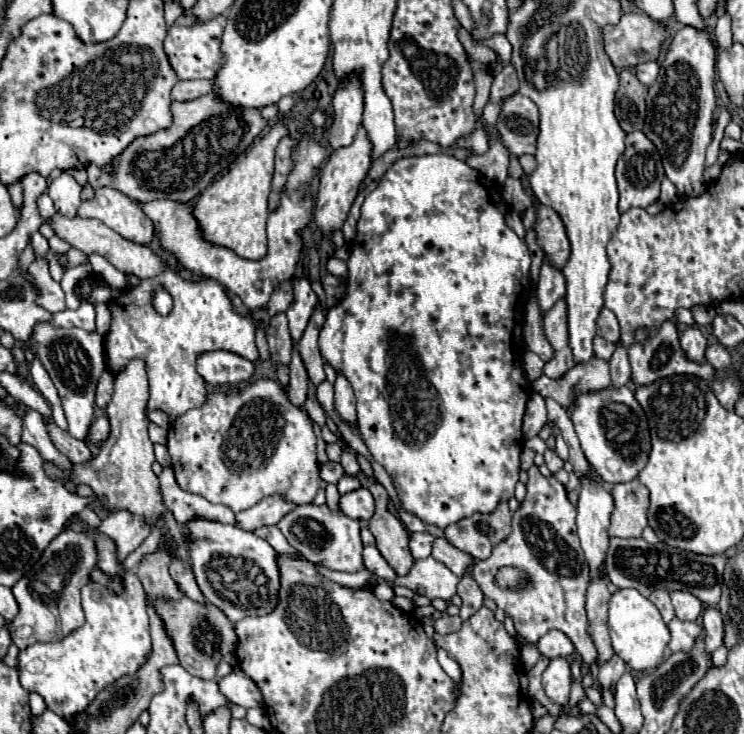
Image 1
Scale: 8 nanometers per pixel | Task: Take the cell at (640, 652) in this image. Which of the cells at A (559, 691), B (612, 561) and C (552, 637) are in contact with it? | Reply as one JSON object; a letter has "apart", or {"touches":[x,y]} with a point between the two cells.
{"A":"apart","B":{"touches":[634,589]},"C":"apart"}

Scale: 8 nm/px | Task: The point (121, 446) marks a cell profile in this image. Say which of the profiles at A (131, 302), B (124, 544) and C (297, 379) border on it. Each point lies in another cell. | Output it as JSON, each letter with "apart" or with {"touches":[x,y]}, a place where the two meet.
{"A":{"touches":[146,375]},"B":{"touches":[135,513]},"C":"apart"}

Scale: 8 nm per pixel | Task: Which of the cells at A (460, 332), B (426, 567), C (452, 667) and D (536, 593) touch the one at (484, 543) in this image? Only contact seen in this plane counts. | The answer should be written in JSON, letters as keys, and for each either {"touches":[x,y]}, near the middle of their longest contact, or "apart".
{"A":{"touches":[475,513]},"B":"apart","C":"apart","D":{"touches":[500,542]}}

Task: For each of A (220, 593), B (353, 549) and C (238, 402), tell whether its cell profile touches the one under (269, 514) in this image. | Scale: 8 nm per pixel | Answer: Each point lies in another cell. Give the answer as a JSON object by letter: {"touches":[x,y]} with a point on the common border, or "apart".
{"A":{"touches":[243,529]},"B":{"touches":[285,515]},"C":{"touches":[267,497]}}

